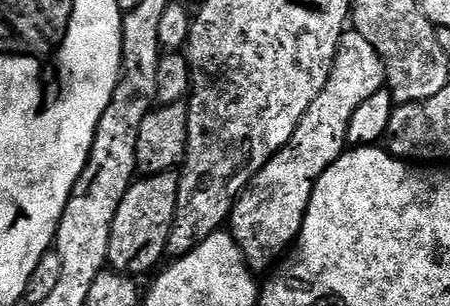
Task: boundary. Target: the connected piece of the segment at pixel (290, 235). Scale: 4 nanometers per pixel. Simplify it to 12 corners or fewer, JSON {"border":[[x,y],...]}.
{"border":[[344,29],[325,88],[231,207],[252,272],[298,239],[385,64]]}

